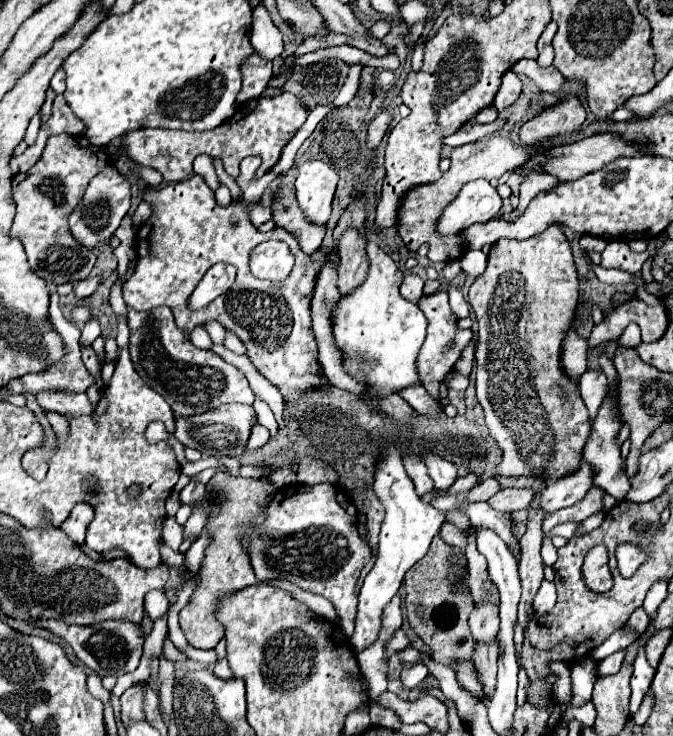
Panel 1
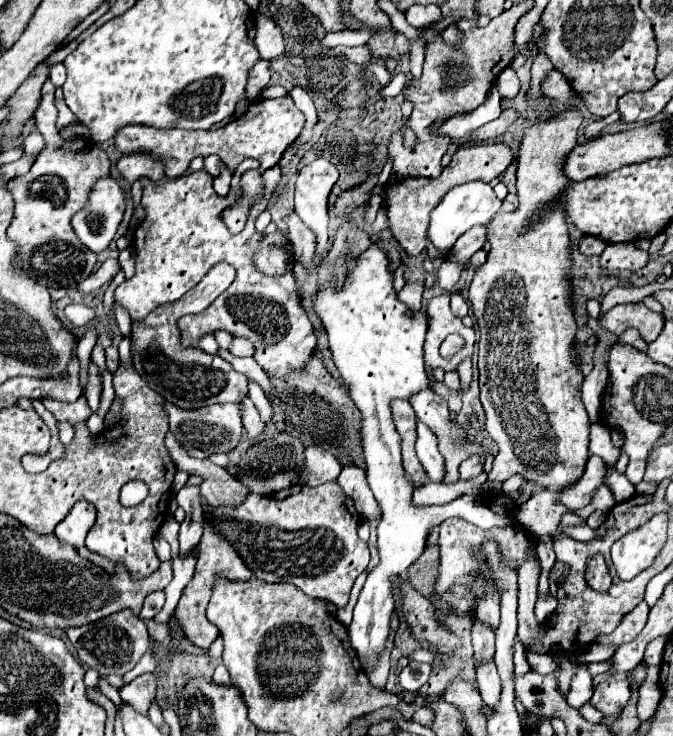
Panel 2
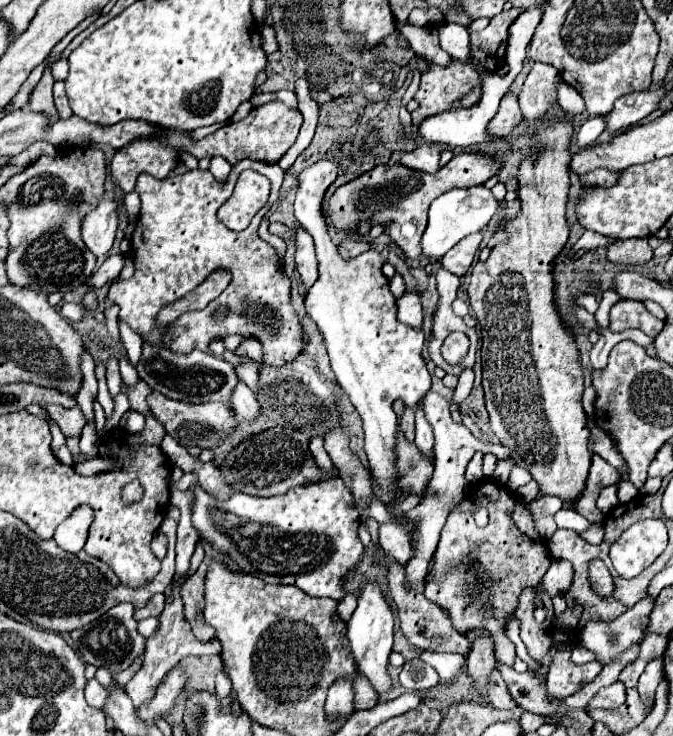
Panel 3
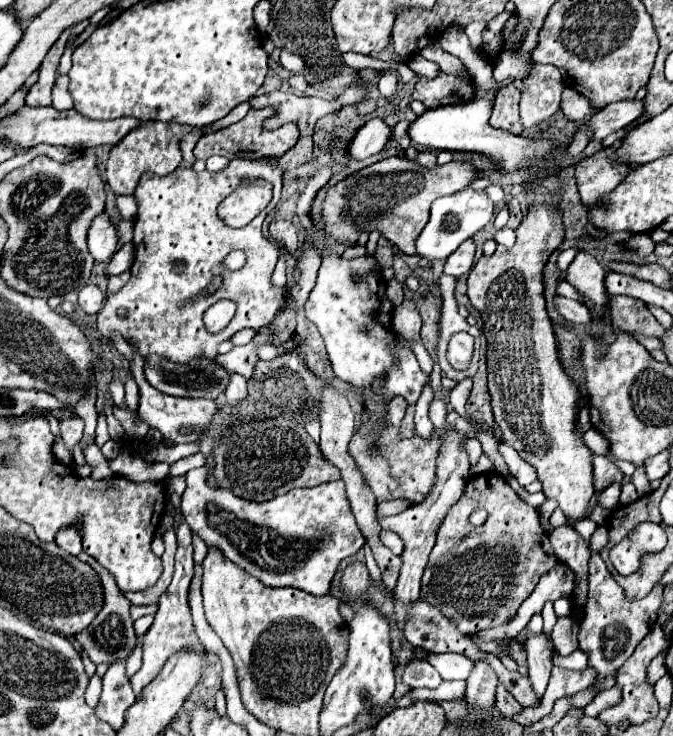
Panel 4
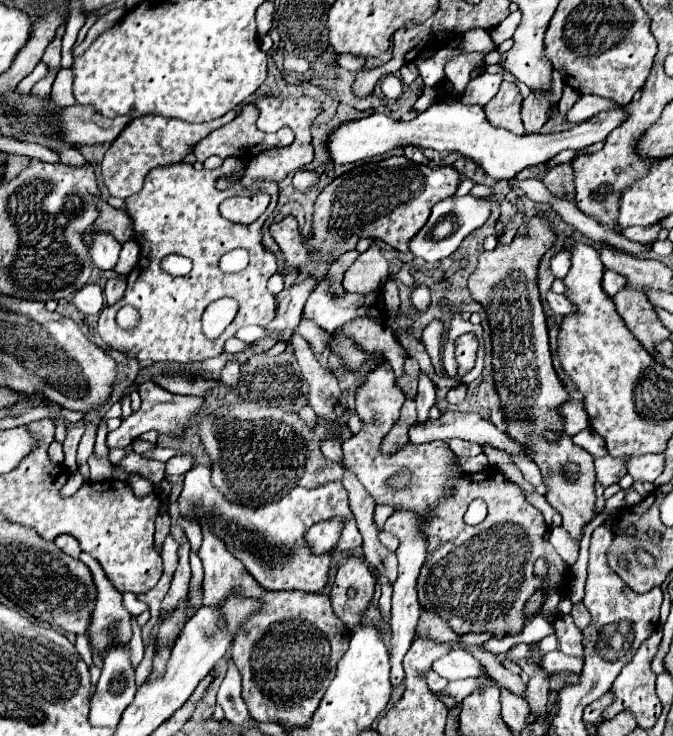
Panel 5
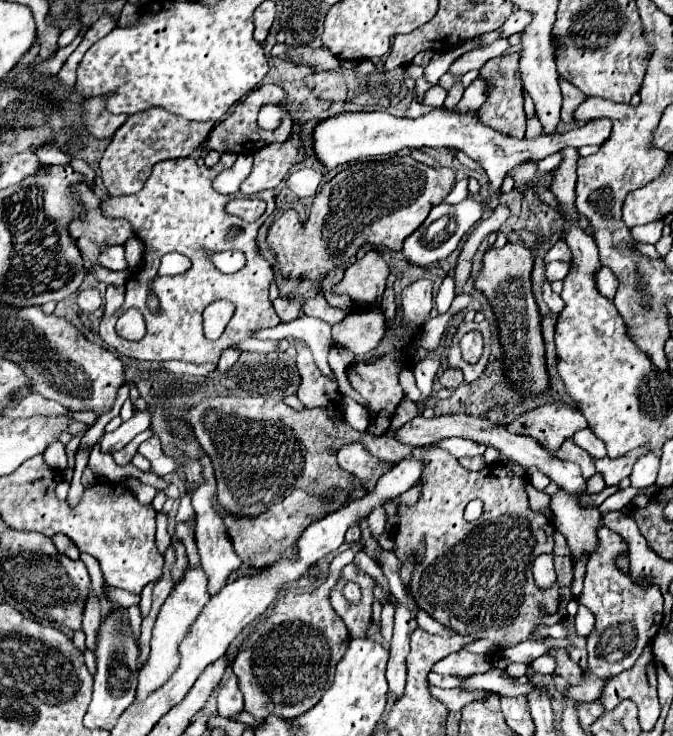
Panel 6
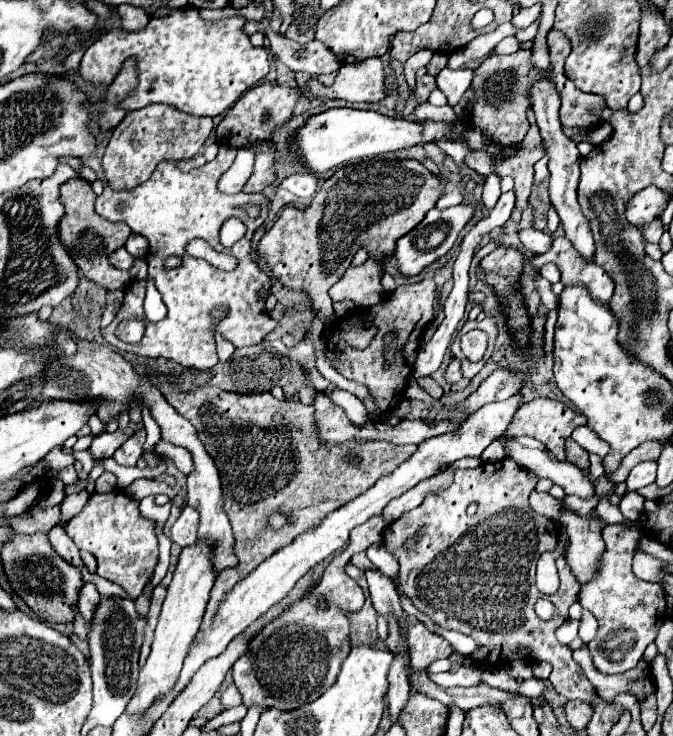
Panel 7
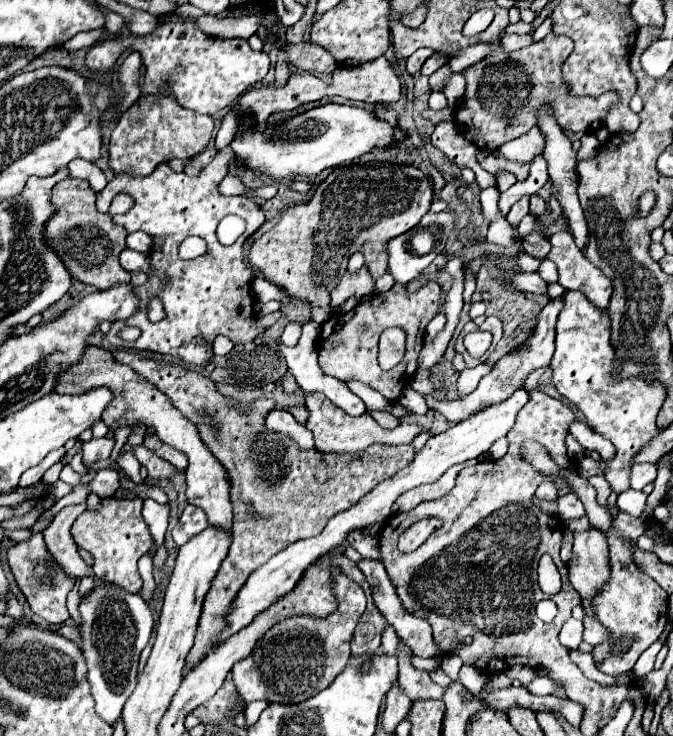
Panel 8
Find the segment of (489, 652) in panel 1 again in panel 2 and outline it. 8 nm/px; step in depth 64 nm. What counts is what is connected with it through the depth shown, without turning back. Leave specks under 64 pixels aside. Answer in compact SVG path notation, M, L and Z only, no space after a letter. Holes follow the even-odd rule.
M494 662L480 664L476 668L476 682L478 682L478 692L480 692L482 700L492 708L498 706L500 694L502 694L502 682L500 682L500 676L498 676Z

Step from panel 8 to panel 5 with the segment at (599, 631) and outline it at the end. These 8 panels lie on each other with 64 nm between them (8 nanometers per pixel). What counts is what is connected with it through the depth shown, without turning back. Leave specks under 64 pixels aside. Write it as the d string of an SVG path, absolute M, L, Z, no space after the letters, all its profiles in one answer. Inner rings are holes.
M582 602L574 604L574 608L572 608L572 618L574 618L574 622L576 622L576 626L578 626L580 630L584 630L584 628L592 622L592 616L590 616L590 612L586 610L586 606L584 606Z

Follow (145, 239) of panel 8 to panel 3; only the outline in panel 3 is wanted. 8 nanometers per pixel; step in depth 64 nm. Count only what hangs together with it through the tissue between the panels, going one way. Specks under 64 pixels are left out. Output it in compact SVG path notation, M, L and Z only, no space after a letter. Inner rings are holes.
M114 254L114 256L108 256L108 258L102 262L102 266L90 276L88 286L100 288L100 286L104 286L106 282L114 282L114 280L118 278L120 270L124 268L126 260L128 260L126 254Z

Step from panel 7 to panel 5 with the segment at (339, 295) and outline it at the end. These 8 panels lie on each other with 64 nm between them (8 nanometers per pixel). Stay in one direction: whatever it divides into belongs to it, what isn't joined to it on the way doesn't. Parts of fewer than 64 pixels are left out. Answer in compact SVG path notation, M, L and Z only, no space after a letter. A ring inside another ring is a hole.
M372 244L366 252L358 256L358 260L346 272L344 290L368 296L380 292L386 280L388 280L388 262L384 260L380 248Z

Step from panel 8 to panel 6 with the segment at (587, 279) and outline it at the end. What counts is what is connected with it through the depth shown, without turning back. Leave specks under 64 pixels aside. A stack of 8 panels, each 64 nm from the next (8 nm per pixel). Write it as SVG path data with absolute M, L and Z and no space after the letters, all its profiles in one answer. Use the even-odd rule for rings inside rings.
M560 238L560 240L546 252L546 256L544 256L544 262L554 262L554 260L558 260L558 262L566 262L570 268L574 268L572 252L570 252L568 244L566 244L562 238ZM602 266L602 268L594 274L594 280L596 280L598 292L600 292L604 298L612 300L614 294L616 294L616 288L618 288L618 280L614 278L614 274L612 274L608 268Z

